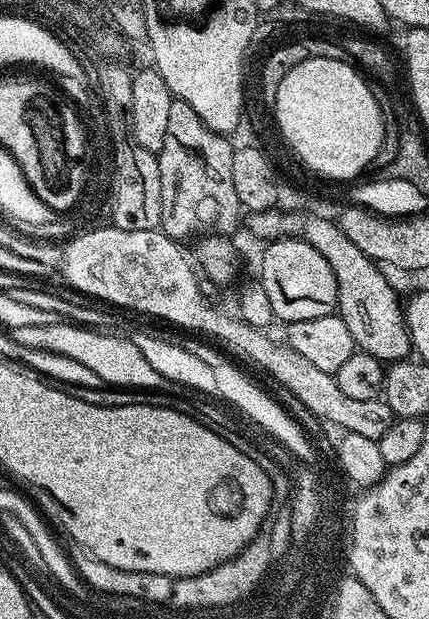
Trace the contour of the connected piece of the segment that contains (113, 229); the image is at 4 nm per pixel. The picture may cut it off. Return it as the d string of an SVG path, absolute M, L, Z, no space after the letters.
M107 226L100 230L85 230L69 239L63 247L63 273L70 287L77 292L110 307L122 306L125 310L138 310L141 314L150 314L153 318L162 318L173 326L182 326L185 330L198 330L201 334L210 334L221 342L226 342L237 354L242 354L249 362L254 362L261 370L266 370L281 386L286 386L311 413L346 434L367 436L367 440L378 440L393 427L395 415L381 398L375 400L351 400L351 396L343 396L343 388L339 388L336 377L315 368L304 356L299 356L284 341L276 342L268 338L264 329L257 329L232 314L224 314L212 306L210 299L201 290L201 282L197 278L198 271L194 263L181 251L182 243L169 238L160 229L156 230L121 230L118 226Z

